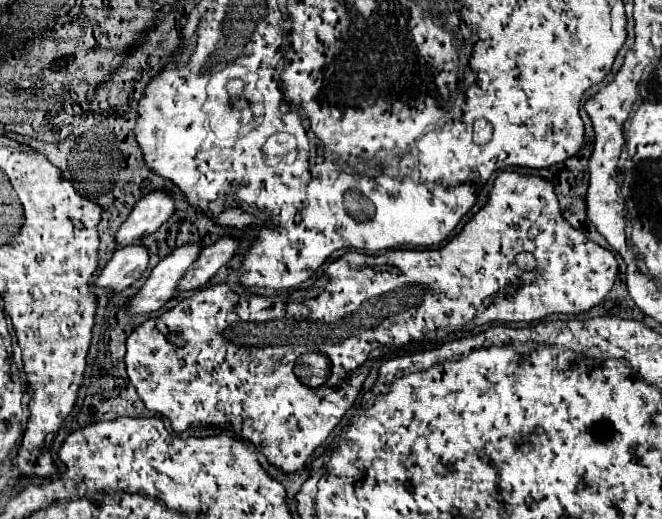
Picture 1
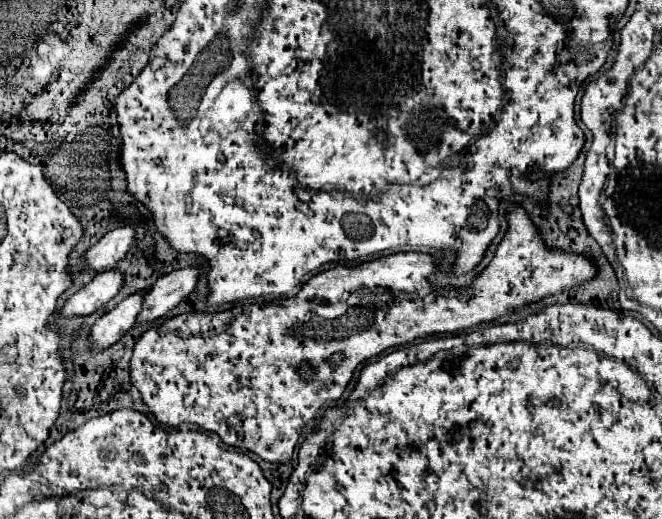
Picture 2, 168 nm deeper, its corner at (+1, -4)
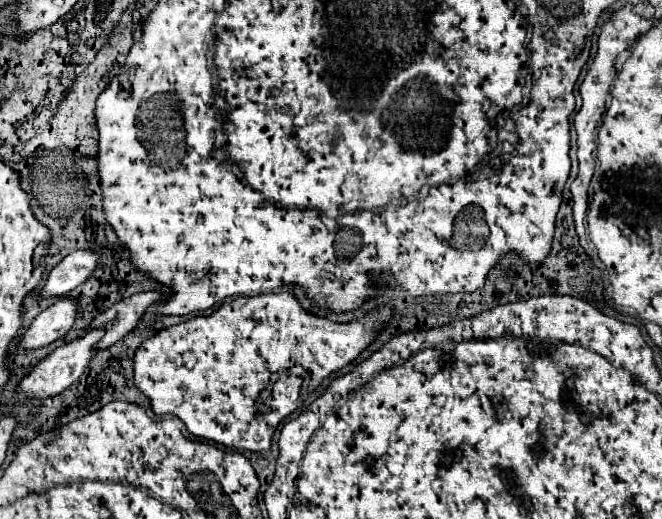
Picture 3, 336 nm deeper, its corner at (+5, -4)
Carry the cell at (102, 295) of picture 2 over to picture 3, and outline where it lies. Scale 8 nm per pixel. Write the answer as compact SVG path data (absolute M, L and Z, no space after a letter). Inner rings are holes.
M60 299L44 309L20 339L20 347L26 351L46 347L56 339L62 339L74 325L78 303L74 299Z

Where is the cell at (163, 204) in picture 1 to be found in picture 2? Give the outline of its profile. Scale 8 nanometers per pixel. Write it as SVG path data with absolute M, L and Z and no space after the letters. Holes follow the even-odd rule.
M134 223L112 229L96 245L92 245L86 251L84 257L86 257L88 267L94 271L112 269L118 261L122 261L126 257L126 251L130 251L134 239L136 239L136 225Z

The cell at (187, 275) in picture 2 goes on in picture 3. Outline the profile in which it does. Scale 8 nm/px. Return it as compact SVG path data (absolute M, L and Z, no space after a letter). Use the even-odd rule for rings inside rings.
M142 291L142 293L130 295L122 301L118 301L116 305L112 305L110 309L98 313L92 319L92 323L88 327L84 327L84 333L92 331L94 327L104 327L104 337L94 345L94 349L106 349L106 347L114 345L116 341L120 341L126 333L130 333L136 327L136 323L140 321L146 307L156 303L160 297L162 295L158 291Z

